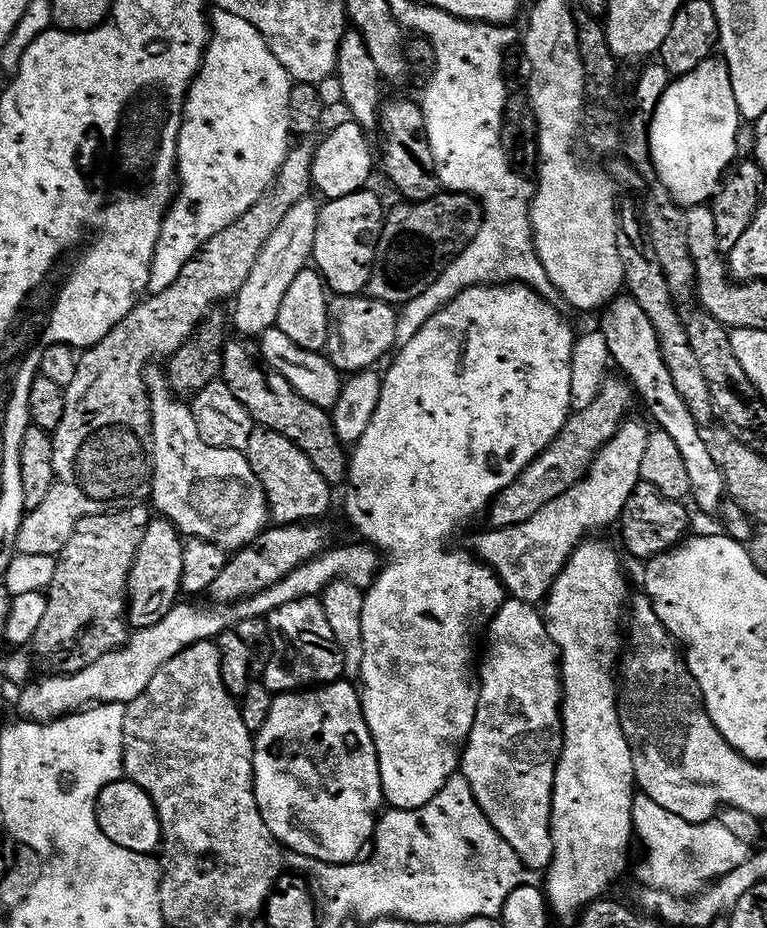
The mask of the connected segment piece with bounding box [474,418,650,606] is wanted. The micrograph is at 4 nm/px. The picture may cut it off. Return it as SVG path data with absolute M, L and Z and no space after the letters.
M625 419L614 434L614 438L606 442L602 451L592 459L592 464L589 465L583 479L546 506L542 506L542 510L538 510L534 518L518 526L487 530L488 532L482 533L477 538L476 548L474 547L475 555L496 573L496 577L504 585L505 593L511 599L521 600L533 606L539 605L547 597L553 582L566 566L575 548L583 544L586 538L599 533L596 532L599 528L604 528L607 524L615 525L619 521L630 494L634 494L634 490L642 483L640 478L642 454L646 454L646 442L650 435L650 428L647 428L642 421L632 419Z

